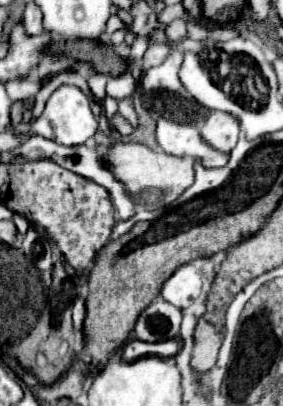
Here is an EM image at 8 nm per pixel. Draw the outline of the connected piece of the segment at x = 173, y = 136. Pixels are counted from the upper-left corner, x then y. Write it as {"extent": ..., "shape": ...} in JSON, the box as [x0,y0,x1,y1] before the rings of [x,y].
{"extent":[157,119,229,167],"shape":[[[169,119],[157,121],[159,147],[169,155],[199,159],[203,167],[223,167],[229,161],[229,153],[219,153],[207,145],[193,123],[175,123]]]}

